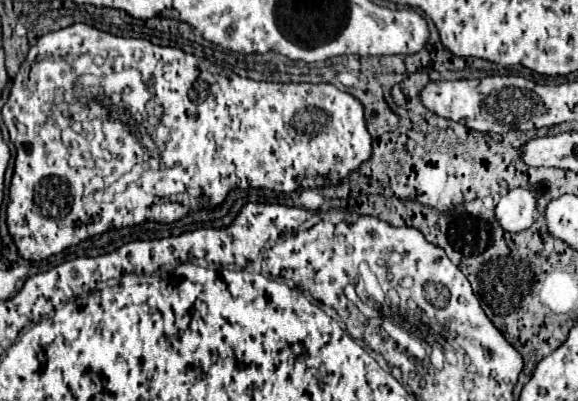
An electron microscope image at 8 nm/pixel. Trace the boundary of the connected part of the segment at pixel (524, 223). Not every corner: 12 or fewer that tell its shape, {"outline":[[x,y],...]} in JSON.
{"outline":[[508,191],[494,215],[504,231],[518,233],[534,223],[536,191]]}

